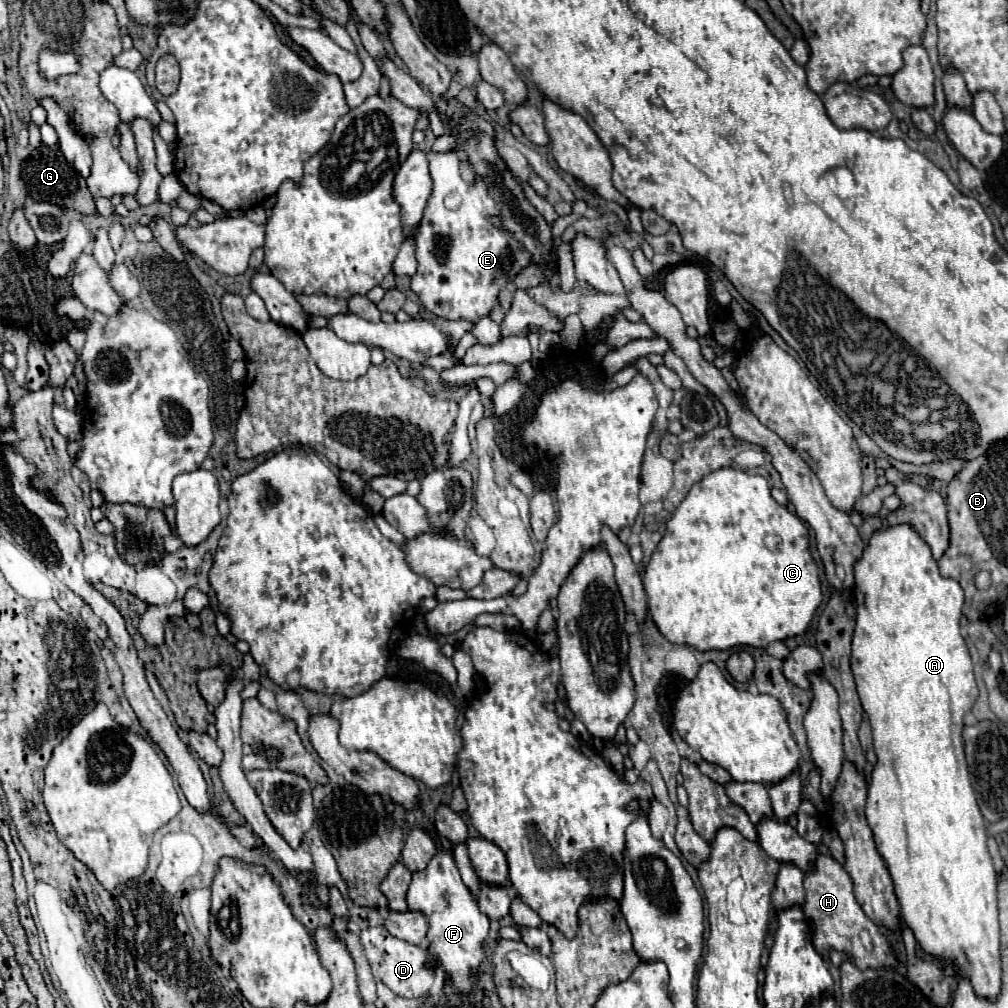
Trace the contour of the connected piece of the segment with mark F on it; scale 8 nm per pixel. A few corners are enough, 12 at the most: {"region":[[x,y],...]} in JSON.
{"region":[[455,858],[413,872],[409,910],[455,990],[471,990],[489,932]]}

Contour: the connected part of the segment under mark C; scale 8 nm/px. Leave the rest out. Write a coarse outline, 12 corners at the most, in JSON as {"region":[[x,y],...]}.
{"region":[[721,468],[643,586],[697,650],[803,634],[823,600],[801,518]]}

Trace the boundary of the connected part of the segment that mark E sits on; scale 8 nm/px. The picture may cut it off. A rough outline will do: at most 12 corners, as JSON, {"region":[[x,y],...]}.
{"region":[[427,152],[413,292],[477,322],[531,264],[459,152]]}

